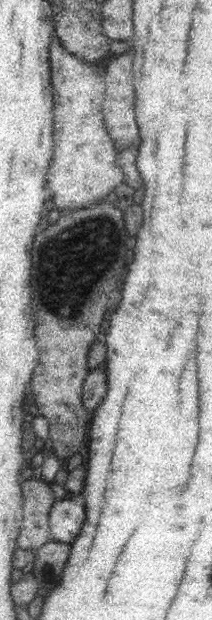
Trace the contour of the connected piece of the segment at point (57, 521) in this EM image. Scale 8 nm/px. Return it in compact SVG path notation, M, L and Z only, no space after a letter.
M68 500L55 501L49 513L50 534L54 541L71 543L85 520L84 505Z

